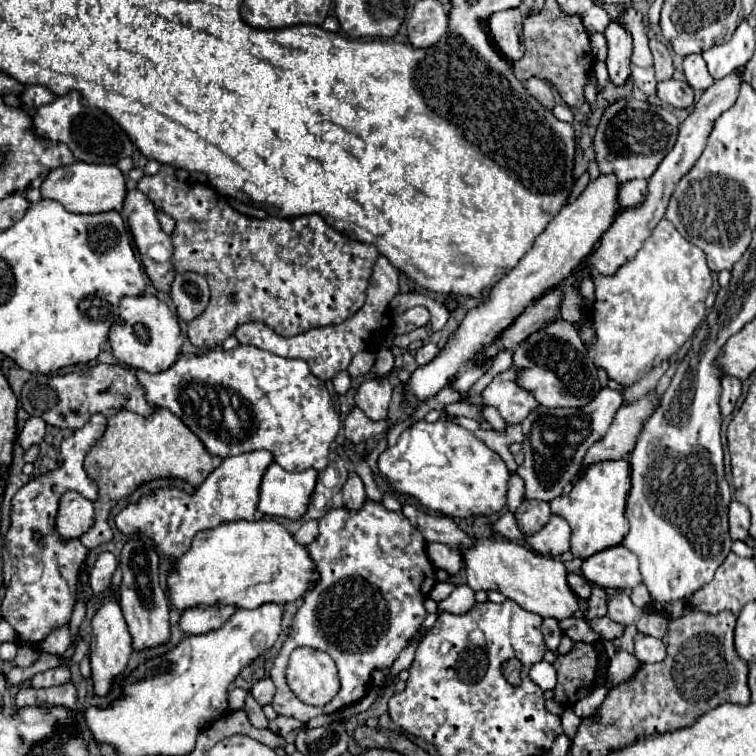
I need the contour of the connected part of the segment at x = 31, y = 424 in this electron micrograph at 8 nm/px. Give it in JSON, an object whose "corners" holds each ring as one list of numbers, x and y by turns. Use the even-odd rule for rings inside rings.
{"corners":[[31,417,31,419,25,423,23,431,19,433,17,441,19,441,19,445,27,451,29,447,39,445,39,443,43,441,43,435,45,435,45,421,39,419,39,417]]}

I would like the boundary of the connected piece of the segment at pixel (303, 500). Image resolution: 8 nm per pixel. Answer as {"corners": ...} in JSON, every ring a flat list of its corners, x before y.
{"corners":[[271,463,261,481,261,497,257,509,263,515,299,519,307,511,317,471,285,471,277,463]]}

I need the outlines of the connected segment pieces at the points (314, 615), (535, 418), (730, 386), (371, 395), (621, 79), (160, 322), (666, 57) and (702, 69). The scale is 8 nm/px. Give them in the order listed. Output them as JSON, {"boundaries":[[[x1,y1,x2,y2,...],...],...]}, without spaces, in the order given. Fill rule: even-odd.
{"boundaries":[[[367,499,367,503,363,503,359,511,347,511,345,507,339,507,325,513,325,517,319,521,317,539,307,547,311,559,317,565,321,579,315,583,315,589,303,597,303,605,295,615,291,633,285,639,271,669,271,679,277,687,277,693,271,705,279,715,291,715,305,723,311,717,317,717,321,713,333,713,343,707,349,707,361,701,369,693,373,671,391,667,397,655,407,647,409,639,419,631,423,619,427,617,423,603,429,597,427,593,435,587,437,579,435,579,435,567,431,559,427,557,425,547,427,547,427,541,423,539,419,529,411,527,407,517,403,517,399,511,383,509,383,505,377,501],[303,645,329,653,339,669,341,691,339,691,339,697,333,699,327,707,311,707,299,701,285,681,289,655,293,649]],[[605,387,581,409,549,409,539,405,531,411,531,415,521,423,525,435,525,461,517,469,517,475,525,481,525,499,551,501,559,497,563,487,577,477,587,449,607,433,615,411,621,405,623,393]],[[725,377,721,379,721,399,719,399,719,409,723,417,729,417,731,411,735,409,735,403,741,395,741,381,735,377]],[[375,377,365,381,355,395,355,405,371,419,381,421,387,417,387,407,391,403,393,387,387,377]],[[611,21,605,29,605,37,609,45,609,55,605,61,609,69,609,79,613,85,621,87,631,77,631,35,615,21]],[[153,295,123,297,119,303,119,311,119,321,109,331,113,355,133,369,143,369,147,373,167,371,181,355,181,345,185,341,175,313]],[[649,39,649,47,651,47,653,59,655,59,653,67,655,67,657,81,671,79,673,77,673,63,671,63,671,55,665,49,665,45,661,41,657,41,657,39]],[[689,55,683,61,683,69,685,69,685,77,687,83,695,89,695,91,705,91,707,87,713,85,713,77,707,71,707,65,703,61,701,55]]]}

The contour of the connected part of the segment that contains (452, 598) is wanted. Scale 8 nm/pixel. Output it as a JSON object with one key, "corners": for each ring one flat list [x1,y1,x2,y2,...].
{"corners":[[459,585,455,587,455,591,439,603,439,611,449,611,453,615,465,615,467,611,471,611,471,607,475,607,475,593,471,591,471,587,467,585]]}

